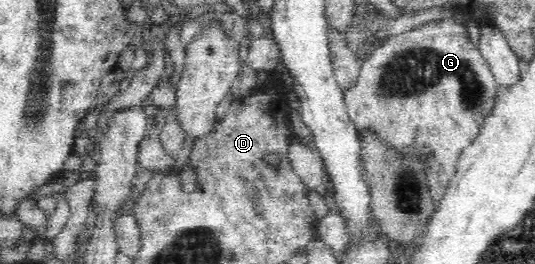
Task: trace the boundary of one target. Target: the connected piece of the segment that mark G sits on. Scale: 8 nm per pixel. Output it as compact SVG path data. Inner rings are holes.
M452 17L427 21L402 34L391 35L383 46L371 44L369 51L370 56L360 65L356 80L343 90L347 115L358 134L372 127L391 148L399 152L410 152L415 148L428 164L430 194L433 200L440 200L448 180L456 172L458 156L476 140L485 116L492 112L498 96L493 72L476 44L470 40L466 26Z

